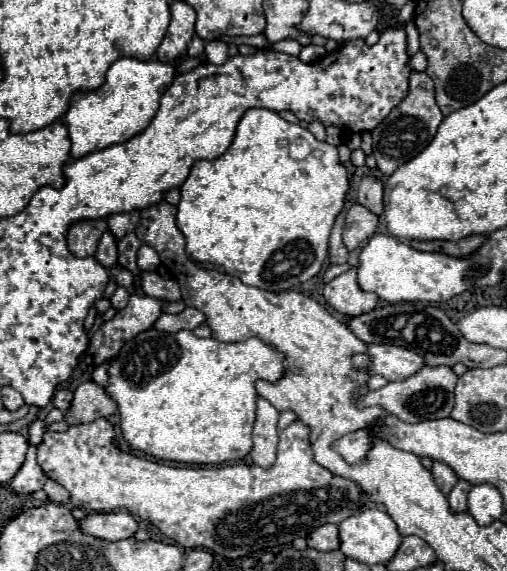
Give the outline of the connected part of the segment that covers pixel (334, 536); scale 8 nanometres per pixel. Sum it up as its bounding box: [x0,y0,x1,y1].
[308,525,340,551]

